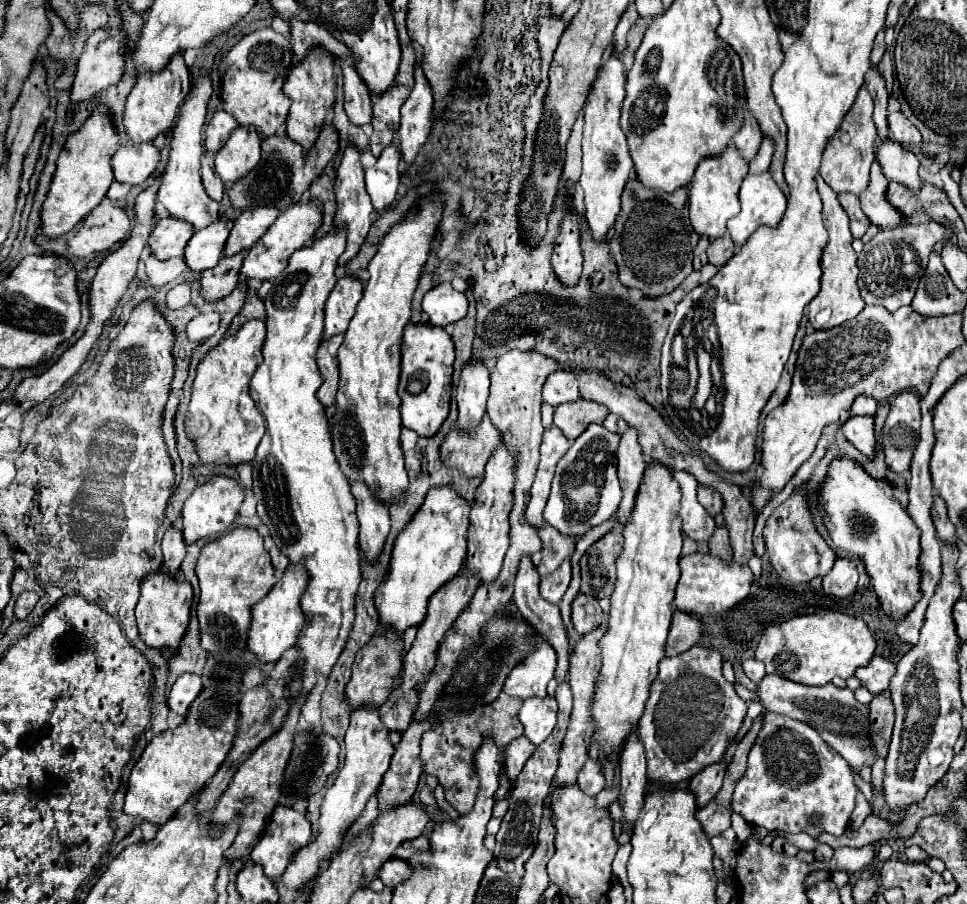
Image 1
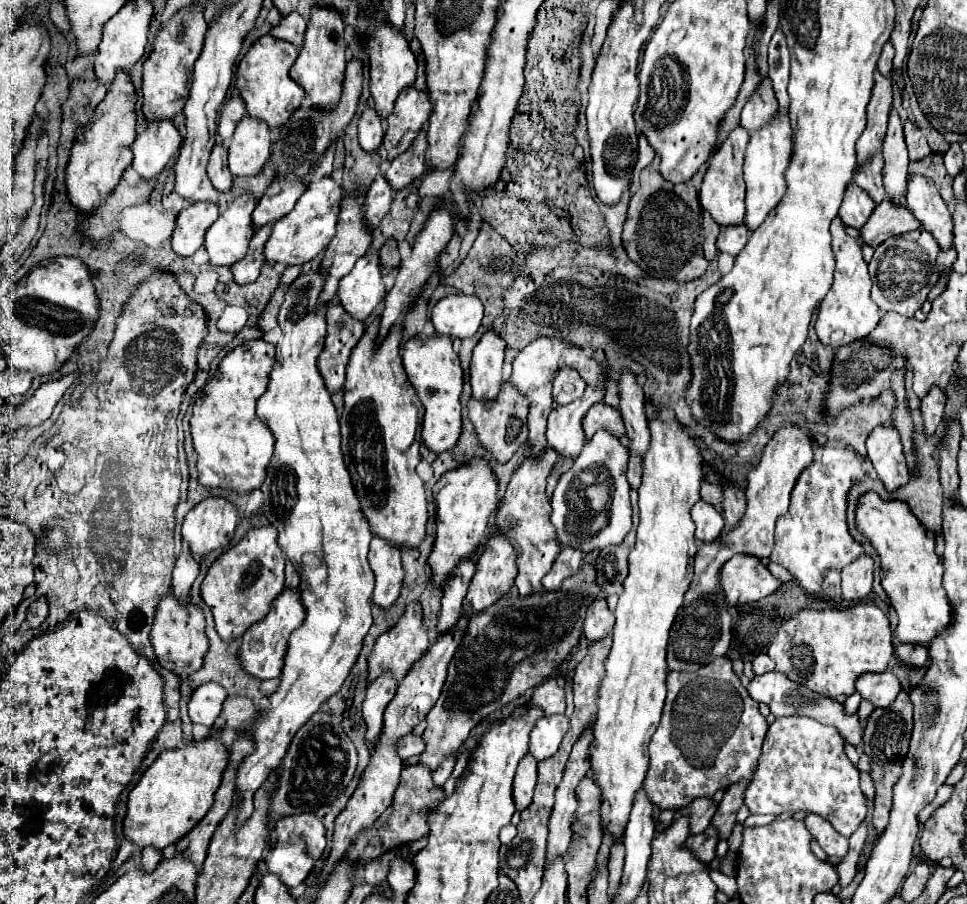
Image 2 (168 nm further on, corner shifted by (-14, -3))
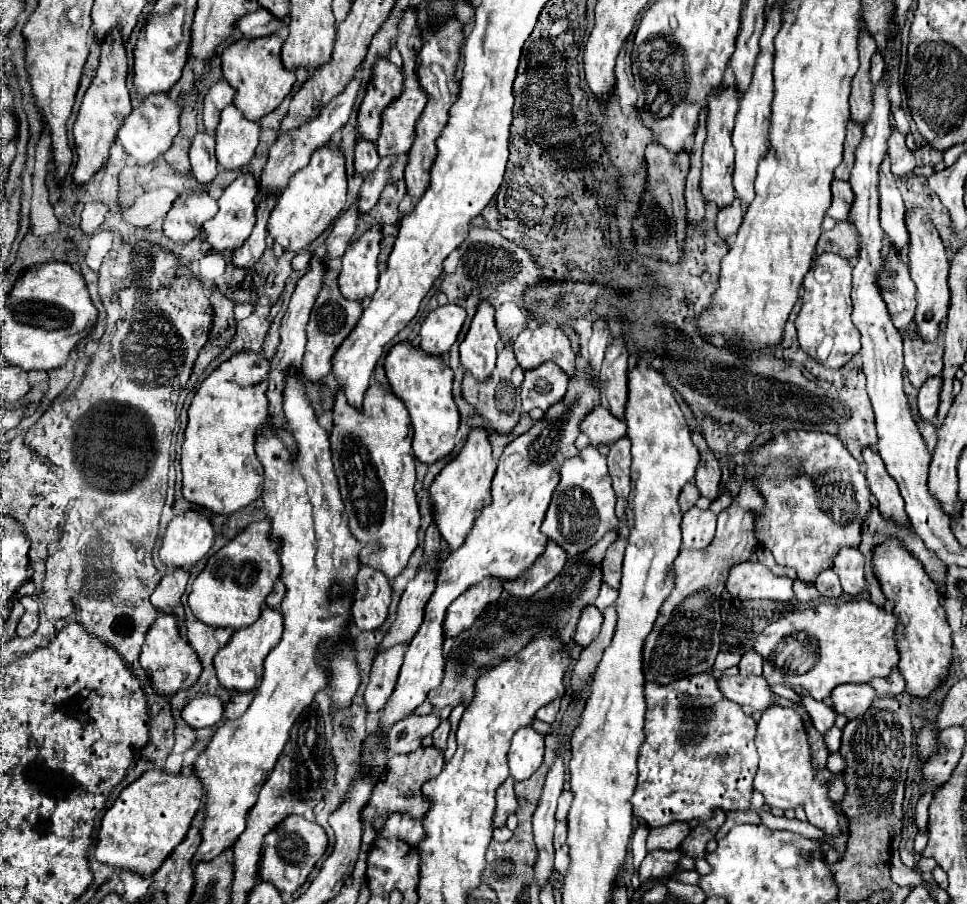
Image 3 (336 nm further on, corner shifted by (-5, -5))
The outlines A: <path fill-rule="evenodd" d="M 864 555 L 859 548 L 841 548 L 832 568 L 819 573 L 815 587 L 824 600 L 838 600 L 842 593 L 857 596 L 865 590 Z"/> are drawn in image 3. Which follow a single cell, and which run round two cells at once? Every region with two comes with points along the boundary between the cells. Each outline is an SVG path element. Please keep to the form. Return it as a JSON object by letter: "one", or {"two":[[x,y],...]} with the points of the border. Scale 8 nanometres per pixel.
{"A":{"two":[[832,567],[832,570],[838,576],[843,592]]}}

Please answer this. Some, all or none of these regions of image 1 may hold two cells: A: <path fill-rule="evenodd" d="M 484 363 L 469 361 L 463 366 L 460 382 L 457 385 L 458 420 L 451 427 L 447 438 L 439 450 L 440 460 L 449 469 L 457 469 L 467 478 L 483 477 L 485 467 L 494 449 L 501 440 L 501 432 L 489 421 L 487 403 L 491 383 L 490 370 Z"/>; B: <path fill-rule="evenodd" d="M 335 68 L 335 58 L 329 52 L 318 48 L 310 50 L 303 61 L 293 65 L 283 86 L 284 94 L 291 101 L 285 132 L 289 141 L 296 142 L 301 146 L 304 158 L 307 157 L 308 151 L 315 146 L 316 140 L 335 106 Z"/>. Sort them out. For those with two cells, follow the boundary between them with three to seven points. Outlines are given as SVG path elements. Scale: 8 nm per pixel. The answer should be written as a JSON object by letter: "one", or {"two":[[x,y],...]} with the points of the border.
{"A":{"two":[[486,415],[480,420],[473,433],[461,432],[454,426]]},"B":"one"}

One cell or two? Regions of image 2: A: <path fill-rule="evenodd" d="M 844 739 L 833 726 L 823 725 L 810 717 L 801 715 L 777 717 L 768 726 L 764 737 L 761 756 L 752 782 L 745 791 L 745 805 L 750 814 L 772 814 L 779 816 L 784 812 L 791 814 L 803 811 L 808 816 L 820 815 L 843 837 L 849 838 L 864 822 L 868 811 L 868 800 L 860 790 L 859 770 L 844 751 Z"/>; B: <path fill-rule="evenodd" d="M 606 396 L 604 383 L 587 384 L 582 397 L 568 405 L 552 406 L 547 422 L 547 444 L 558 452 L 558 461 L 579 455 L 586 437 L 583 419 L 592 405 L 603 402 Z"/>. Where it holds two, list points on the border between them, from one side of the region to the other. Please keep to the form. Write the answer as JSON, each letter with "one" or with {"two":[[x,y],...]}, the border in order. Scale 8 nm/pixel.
{"A":"one","B":"one"}

